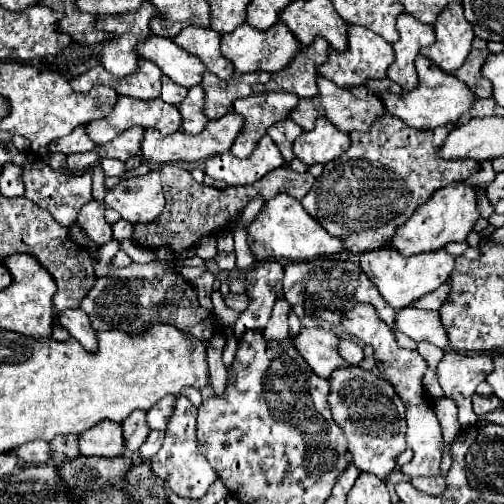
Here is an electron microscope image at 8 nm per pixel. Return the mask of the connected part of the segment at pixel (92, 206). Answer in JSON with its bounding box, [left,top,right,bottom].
[77,201,111,245]

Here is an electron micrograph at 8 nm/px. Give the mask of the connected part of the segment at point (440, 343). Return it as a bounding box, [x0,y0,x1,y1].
[395,305,449,349]

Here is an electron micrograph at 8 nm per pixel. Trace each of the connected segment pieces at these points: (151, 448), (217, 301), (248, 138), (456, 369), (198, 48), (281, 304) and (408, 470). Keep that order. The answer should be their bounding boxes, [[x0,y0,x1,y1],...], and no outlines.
[[139,431,165,459],[211,291,239,327],[231,91,299,159],[437,351,493,427],[173,25,235,79],[263,299,289,341],[343,303,443,479]]

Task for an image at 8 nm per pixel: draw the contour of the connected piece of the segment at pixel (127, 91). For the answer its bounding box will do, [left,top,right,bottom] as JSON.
[113,59,163,99]

